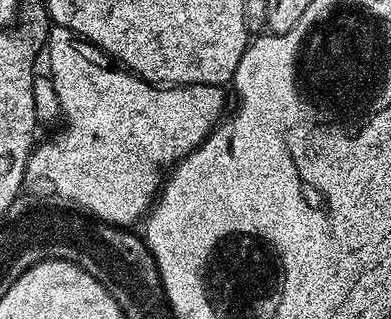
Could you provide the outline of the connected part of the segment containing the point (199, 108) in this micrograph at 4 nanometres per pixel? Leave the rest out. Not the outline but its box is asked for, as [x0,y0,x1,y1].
[29,25,226,225]

